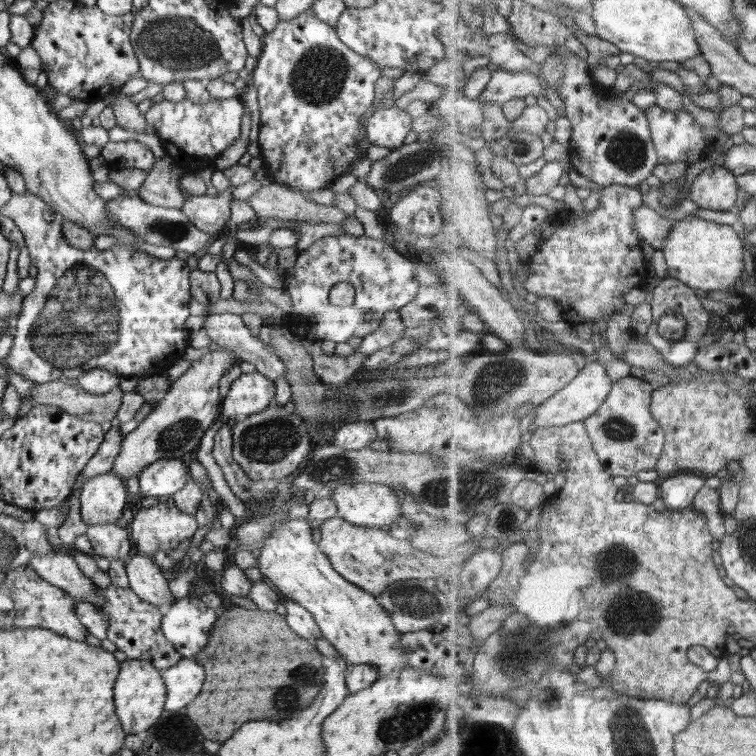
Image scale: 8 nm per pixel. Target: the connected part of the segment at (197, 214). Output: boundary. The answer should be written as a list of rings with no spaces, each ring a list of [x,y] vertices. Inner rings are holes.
[[[233,187],[219,192],[217,197],[209,195],[189,196],[180,209],[192,225],[206,232],[210,239],[225,232],[231,217],[230,200]]]

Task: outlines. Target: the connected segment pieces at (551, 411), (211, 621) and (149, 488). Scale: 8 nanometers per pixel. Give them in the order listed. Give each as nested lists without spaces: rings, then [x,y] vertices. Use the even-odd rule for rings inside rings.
[[[599,361],[588,363],[588,366],[583,365],[582,372],[576,380],[573,380],[564,390],[561,390],[548,402],[539,405],[536,424],[539,427],[566,426],[573,422],[588,420],[605,405],[605,400],[608,400],[608,397],[612,394],[612,389],[614,389],[616,382],[618,380],[614,380],[610,376],[606,365],[601,364]]]
[[[188,595],[163,610],[161,629],[164,636],[184,658],[192,659],[208,644],[208,638],[214,632],[214,624],[218,622],[219,614],[220,612],[206,606],[200,596]]]
[[[160,459],[142,468],[138,474],[140,493],[146,496],[170,496],[178,493],[189,482],[188,467],[180,459]]]

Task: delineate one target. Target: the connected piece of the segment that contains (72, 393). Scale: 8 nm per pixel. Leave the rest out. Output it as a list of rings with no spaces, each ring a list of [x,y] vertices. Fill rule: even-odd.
[[[63,378],[37,384],[32,390],[34,404],[55,405],[62,411],[84,420],[101,422],[116,418],[126,392],[116,385],[106,396],[93,395],[84,391],[73,378]]]

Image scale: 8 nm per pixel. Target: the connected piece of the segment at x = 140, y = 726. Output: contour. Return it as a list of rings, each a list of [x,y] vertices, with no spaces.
[[[127,658],[121,662],[118,678],[114,684],[114,704],[124,732],[144,735],[150,726],[154,726],[165,712],[166,694],[161,671],[150,661]]]

